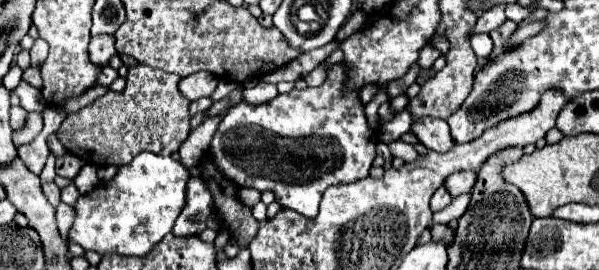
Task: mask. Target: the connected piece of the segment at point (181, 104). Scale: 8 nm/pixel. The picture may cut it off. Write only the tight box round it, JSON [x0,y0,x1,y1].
[57,64,191,166]

